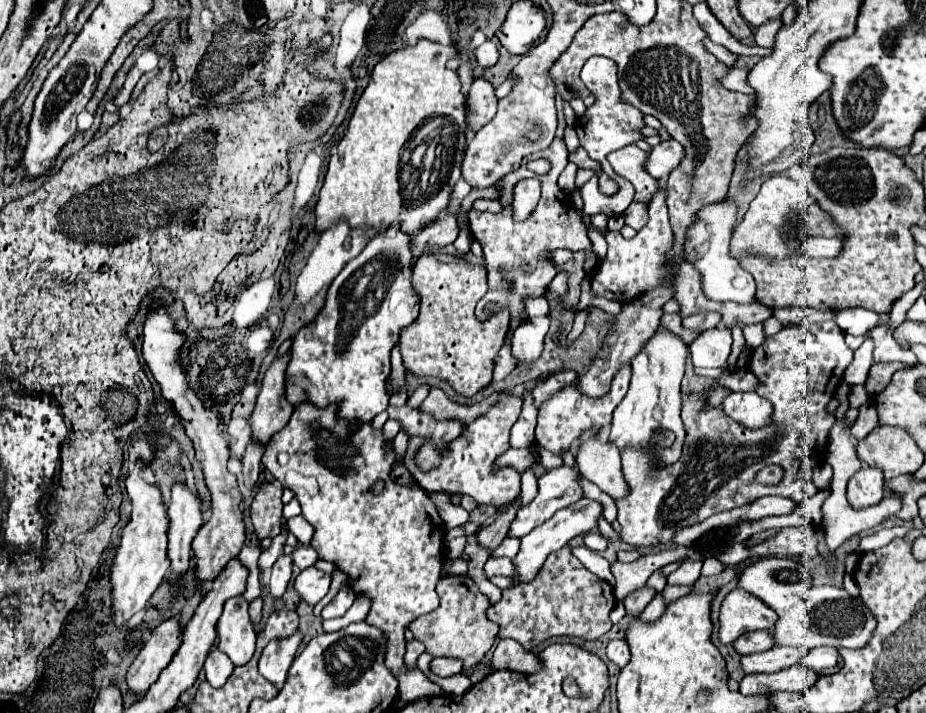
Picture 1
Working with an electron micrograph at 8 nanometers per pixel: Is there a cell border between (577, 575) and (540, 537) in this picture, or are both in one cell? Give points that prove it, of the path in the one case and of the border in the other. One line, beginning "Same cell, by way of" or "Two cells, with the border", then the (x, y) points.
Two cells, with the border (516, 583), (525, 584), (534, 581), (534, 578), (537, 578), (538, 572), (543, 568), (546, 558), (551, 553), (561, 550), (564, 546), (568, 545)

